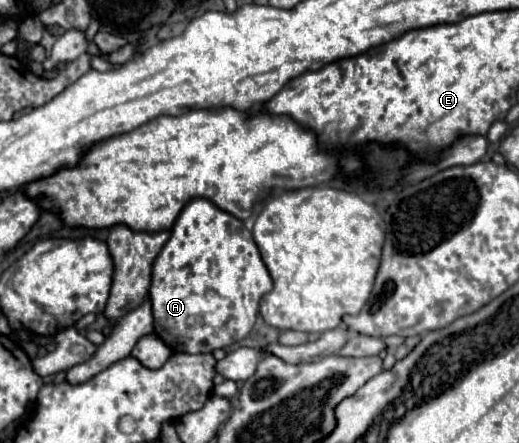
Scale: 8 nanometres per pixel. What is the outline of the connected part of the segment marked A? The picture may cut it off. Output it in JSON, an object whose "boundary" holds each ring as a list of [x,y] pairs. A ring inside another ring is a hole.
{"boundary":[[[197,197],[185,205],[177,217],[171,237],[153,263],[153,281],[149,297],[153,303],[155,333],[173,349],[183,353],[211,353],[241,341],[253,327],[259,301],[273,287],[271,275],[263,265],[261,253],[251,231],[241,219],[215,207],[213,201]]]}

